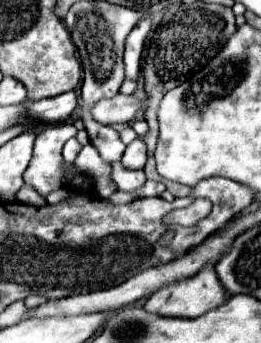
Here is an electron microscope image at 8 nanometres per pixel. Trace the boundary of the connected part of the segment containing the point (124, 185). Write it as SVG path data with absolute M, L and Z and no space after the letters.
M121 162L113 164L113 180L121 192L133 192L145 184L145 172L143 170L125 170Z

